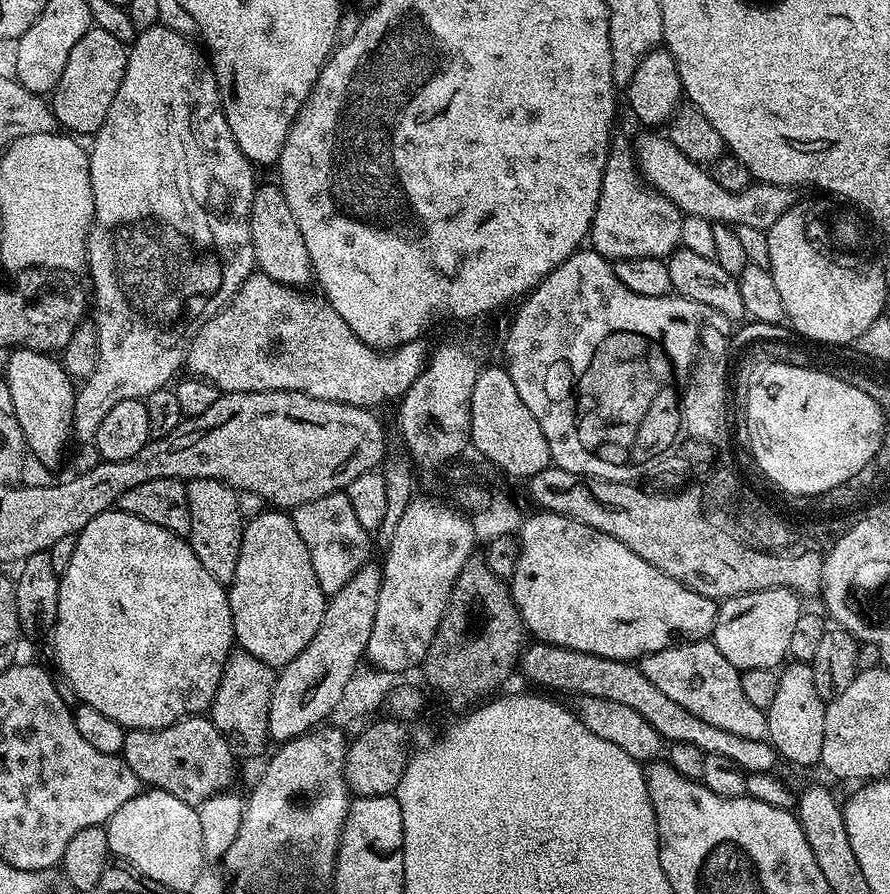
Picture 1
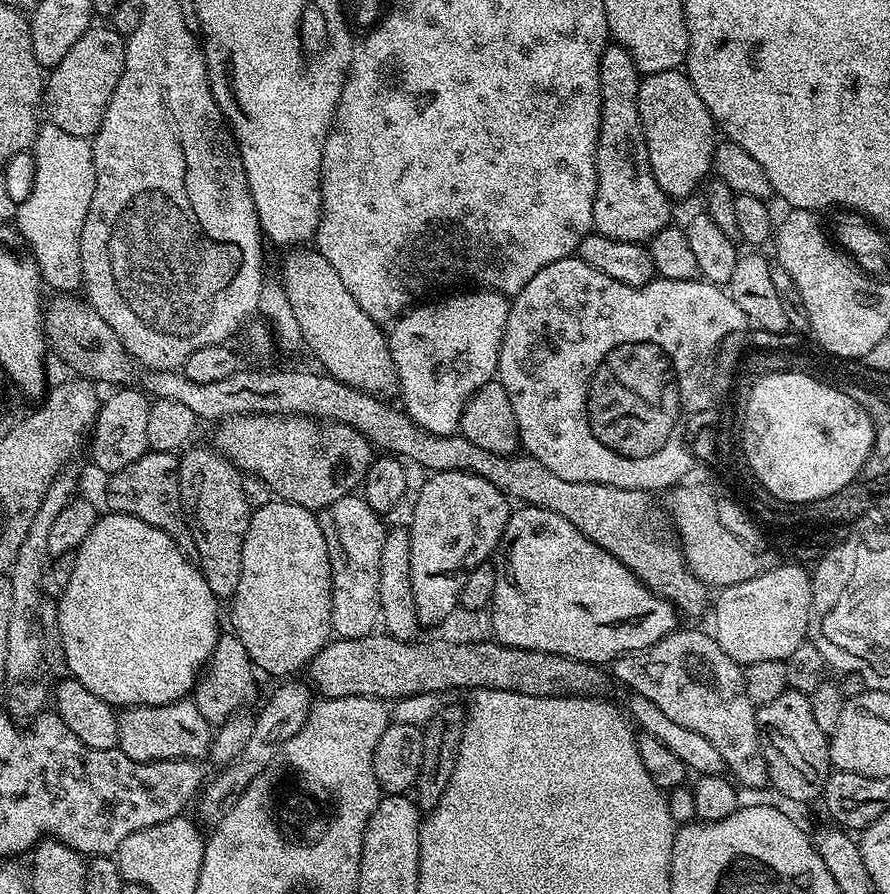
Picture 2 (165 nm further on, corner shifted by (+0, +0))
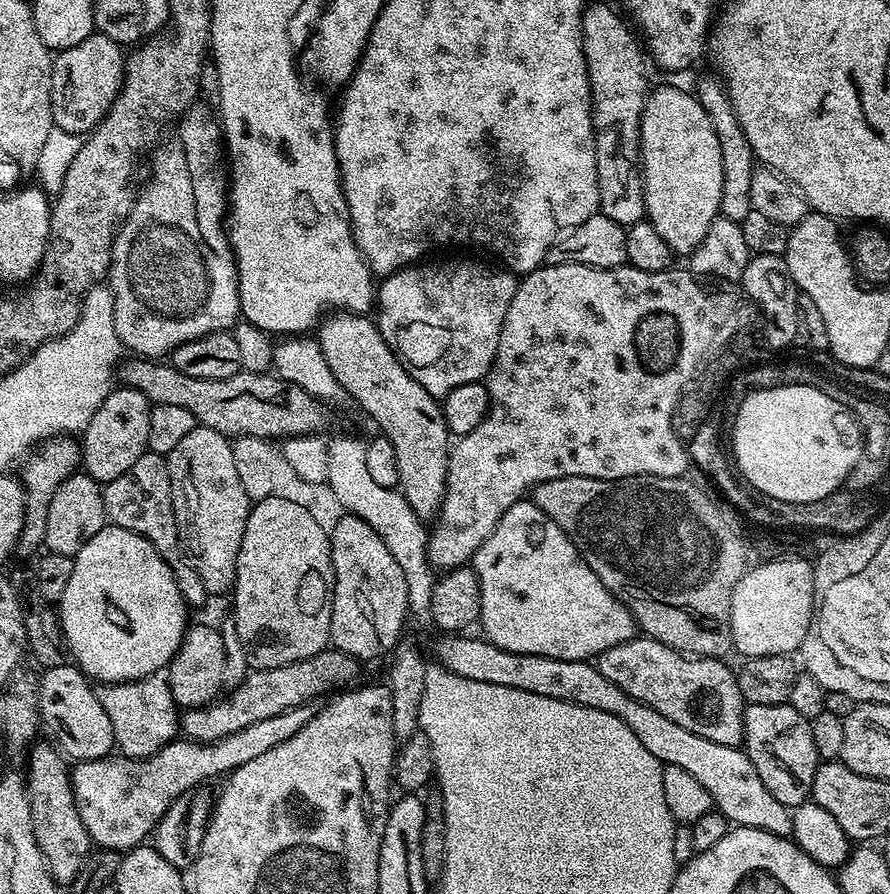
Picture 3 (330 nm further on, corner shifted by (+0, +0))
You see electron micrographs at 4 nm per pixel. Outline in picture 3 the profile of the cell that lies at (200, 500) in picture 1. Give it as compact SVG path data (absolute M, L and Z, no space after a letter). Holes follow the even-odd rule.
M198 426L174 446L166 459L181 549L188 563L198 570L198 578L202 578L202 586L206 586L209 597L231 593L236 582L238 550L242 550L250 502L234 467L229 437L218 434L218 430Z

